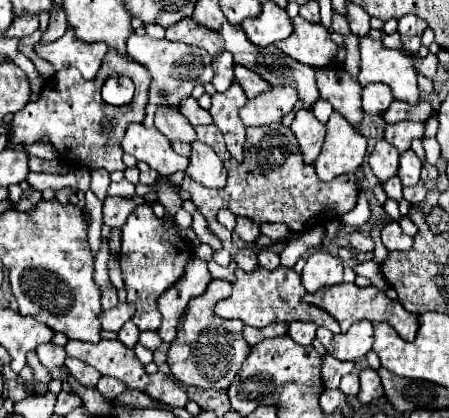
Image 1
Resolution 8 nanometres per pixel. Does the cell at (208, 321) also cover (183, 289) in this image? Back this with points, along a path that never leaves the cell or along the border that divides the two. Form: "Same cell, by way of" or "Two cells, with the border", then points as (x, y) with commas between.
Two cells, with the border (170, 344), (175, 340), (180, 320), (182, 320), (182, 316), (184, 316), (187, 310), (189, 301), (203, 295), (212, 279)

